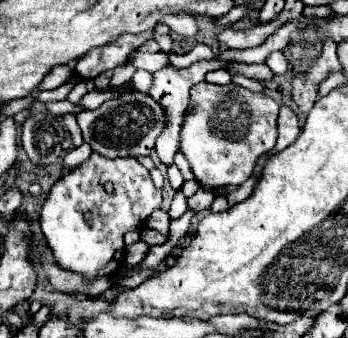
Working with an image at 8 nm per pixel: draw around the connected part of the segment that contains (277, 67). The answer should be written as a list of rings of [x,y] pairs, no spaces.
[[[274,52],[272,58],[266,60],[266,66],[268,66],[274,74],[280,74],[280,76],[286,76],[286,74],[290,72],[288,62],[286,62],[286,58],[282,56],[282,52]]]

